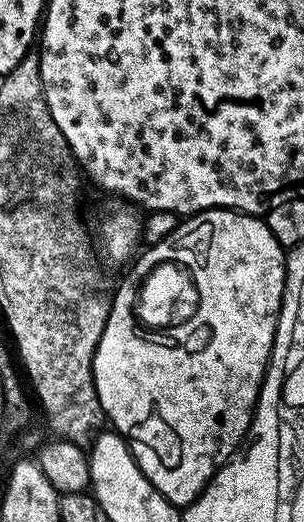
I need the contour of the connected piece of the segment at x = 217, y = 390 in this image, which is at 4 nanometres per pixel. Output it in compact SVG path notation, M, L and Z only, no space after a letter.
M210 208L208 212L197 212L194 216L186 217L180 224L176 226L173 230L173 234L169 238L163 240L166 244L171 244L171 248L191 248L191 268L195 268L193 273L193 278L197 282L198 288L203 288L201 293L201 303L203 303L203 308L199 308L199 316L195 316L195 320L191 320L191 324L187 324L187 328L179 328L179 332L165 332L165 335L162 337L163 340L158 340L158 335L152 334L150 331L144 330L142 327L139 327L135 323L135 313L134 311L127 310L127 313L124 314L123 320L118 320L115 314L108 316L107 325L105 330L101 334L101 342L97 346L95 351L95 357L93 358L93 378L95 379L95 389L99 395L99 401L103 407L106 419L108 421L112 420L114 431L118 432L120 436L126 440L127 445L131 448L131 454L134 456L135 461L139 469L145 474L145 478L149 478L149 482L159 491L159 493L164 496L170 504L176 506L186 506L192 504L199 493L211 483L212 476L227 463L228 460L232 459L236 455L237 449L244 443L245 437L248 435L249 429L253 423L253 409L259 399L259 389L262 385L263 378L265 375L265 369L271 358L271 350L275 347L275 327L279 324L279 307L283 305L283 297L285 295L283 291L283 283L287 281L287 269L288 265L283 264L283 255L285 255L285 249L283 245L277 242L277 238L273 238L273 234L269 230L266 219L260 218L258 216L248 216L245 212L237 212L230 208Z

